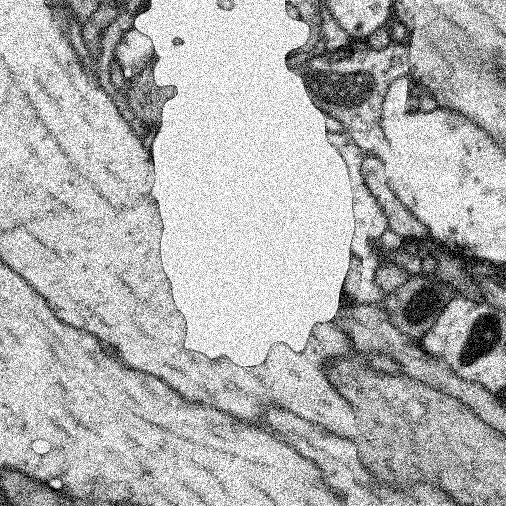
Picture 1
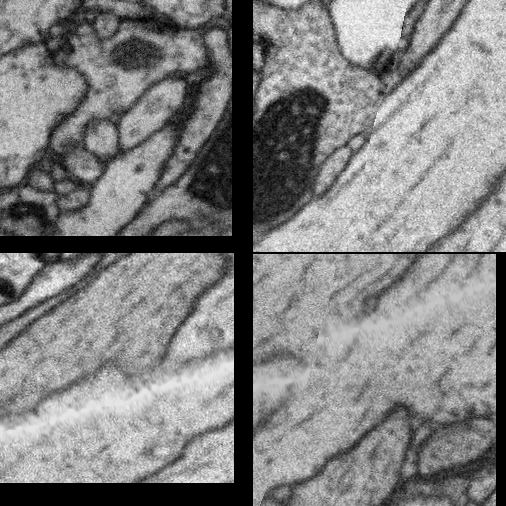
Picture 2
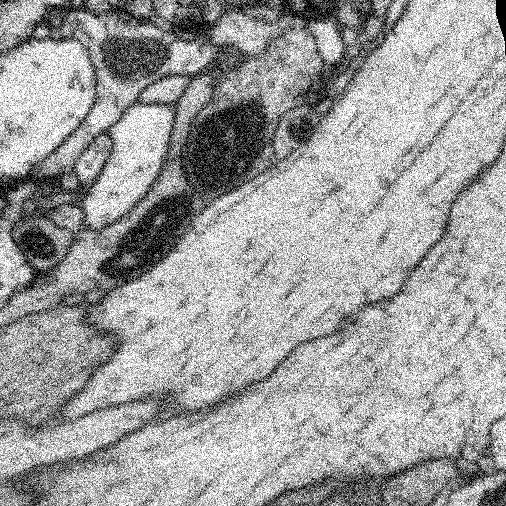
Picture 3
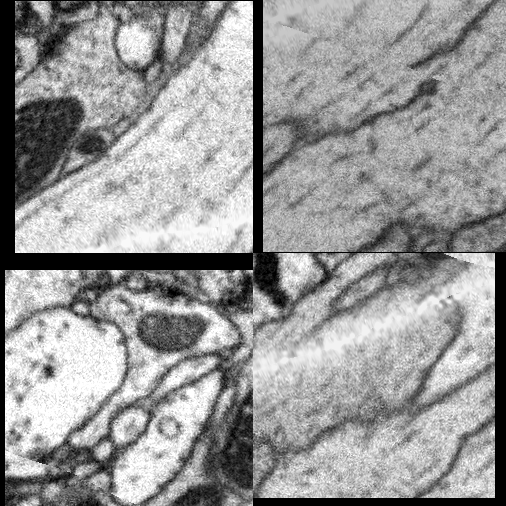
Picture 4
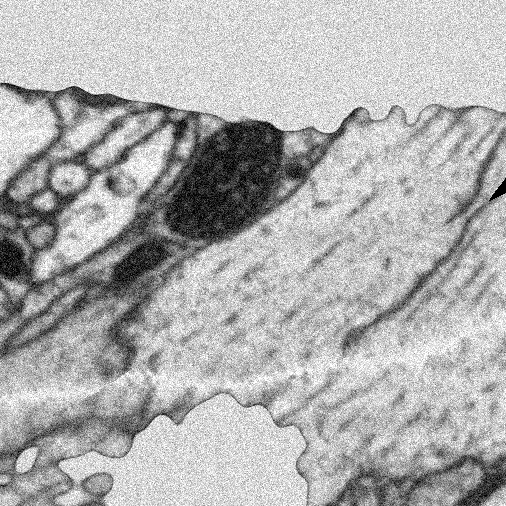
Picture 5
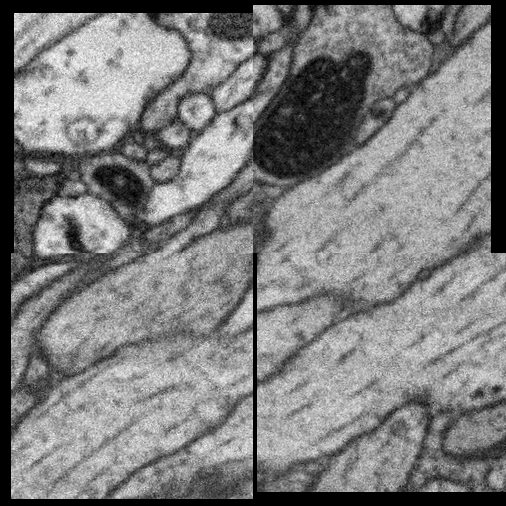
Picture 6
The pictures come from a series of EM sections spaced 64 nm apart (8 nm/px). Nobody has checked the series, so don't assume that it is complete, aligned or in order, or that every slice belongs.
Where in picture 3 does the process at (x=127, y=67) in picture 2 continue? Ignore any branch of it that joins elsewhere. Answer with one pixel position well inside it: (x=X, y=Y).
(x=126, y=53)

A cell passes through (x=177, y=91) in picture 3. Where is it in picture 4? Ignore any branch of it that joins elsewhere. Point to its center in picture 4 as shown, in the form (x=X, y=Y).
(x=192, y=369)

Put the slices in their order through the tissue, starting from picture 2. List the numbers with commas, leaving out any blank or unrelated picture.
2, 6, 5, 4, 1, 3

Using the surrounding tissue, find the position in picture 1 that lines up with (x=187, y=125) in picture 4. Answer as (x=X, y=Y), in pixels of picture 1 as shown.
(x=76, y=134)

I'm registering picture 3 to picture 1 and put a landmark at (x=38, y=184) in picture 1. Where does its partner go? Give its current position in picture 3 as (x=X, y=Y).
(x=407, y=153)

